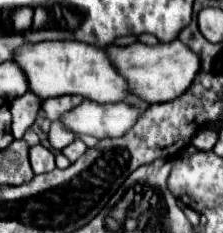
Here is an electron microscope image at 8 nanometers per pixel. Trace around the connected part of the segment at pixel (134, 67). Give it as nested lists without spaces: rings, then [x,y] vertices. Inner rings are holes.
[[[181,40],[157,46],[149,46],[143,42],[135,42],[129,46],[111,44],[107,46],[107,56],[111,64],[115,64],[117,72],[125,76],[129,84],[129,96],[137,96],[149,104],[175,100],[177,96],[181,96],[181,92],[185,92],[191,86],[195,74],[199,72],[199,56]]]

